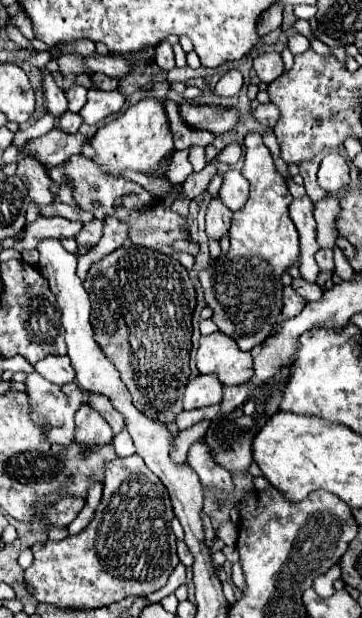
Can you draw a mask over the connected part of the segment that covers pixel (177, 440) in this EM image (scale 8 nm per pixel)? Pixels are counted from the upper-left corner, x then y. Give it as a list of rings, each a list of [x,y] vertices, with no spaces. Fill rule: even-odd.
[[[202,421],[186,431],[180,431],[176,435],[172,435],[172,451],[170,451],[170,457],[176,465],[182,465],[186,461],[186,455],[188,455],[188,447],[200,439],[200,435],[204,435],[204,431],[208,429],[208,421]]]

